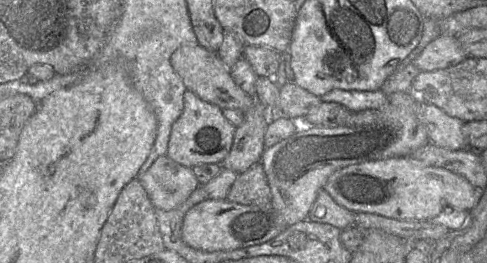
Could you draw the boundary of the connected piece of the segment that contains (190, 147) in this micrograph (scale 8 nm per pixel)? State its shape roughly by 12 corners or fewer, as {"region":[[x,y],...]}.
{"region":[[184,92],[166,155],[182,166],[221,164],[236,127]]}

